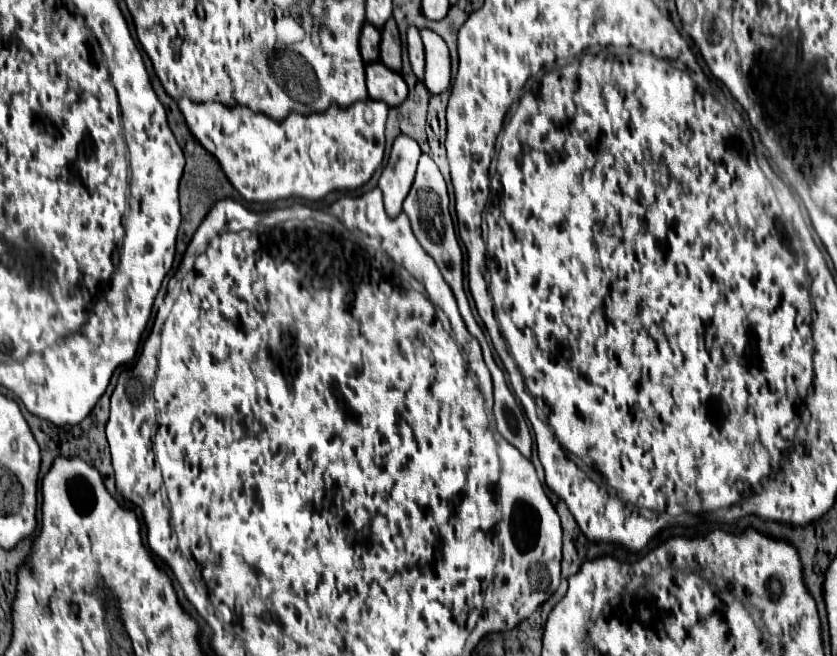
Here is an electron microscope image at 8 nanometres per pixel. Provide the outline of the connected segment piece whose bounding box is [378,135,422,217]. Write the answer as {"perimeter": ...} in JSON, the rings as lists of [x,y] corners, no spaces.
{"perimeter":[[[408,135],[396,137],[388,165],[384,167],[378,183],[380,191],[384,193],[384,207],[388,217],[398,217],[402,213],[402,203],[412,187],[420,155],[422,155],[420,145],[412,137]]]}

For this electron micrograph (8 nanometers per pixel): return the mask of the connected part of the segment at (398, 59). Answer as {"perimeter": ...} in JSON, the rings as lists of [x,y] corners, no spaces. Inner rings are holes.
{"perimeter":[[[390,19],[390,21],[382,27],[380,61],[382,61],[386,67],[390,67],[392,71],[400,71],[400,69],[402,69],[402,41],[400,41],[400,31],[398,31],[394,19]]]}

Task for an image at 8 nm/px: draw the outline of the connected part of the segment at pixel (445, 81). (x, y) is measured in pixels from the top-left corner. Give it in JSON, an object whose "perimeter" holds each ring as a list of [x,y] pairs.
{"perimeter":[[[422,29],[422,43],[426,49],[424,85],[430,93],[444,93],[450,87],[450,51],[446,41],[432,29]]]}

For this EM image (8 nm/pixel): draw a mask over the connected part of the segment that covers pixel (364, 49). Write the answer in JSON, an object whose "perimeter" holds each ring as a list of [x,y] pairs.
{"perimeter":[[[366,23],[362,27],[362,33],[360,33],[360,53],[362,53],[362,59],[366,63],[374,63],[378,61],[378,29],[370,23]]]}

